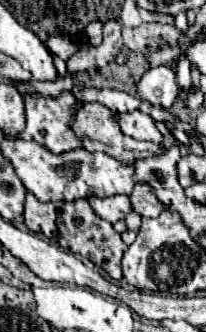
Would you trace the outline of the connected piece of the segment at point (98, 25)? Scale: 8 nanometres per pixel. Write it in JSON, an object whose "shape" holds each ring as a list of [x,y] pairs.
{"shape":[[[94,20],[94,22],[90,22],[90,24],[88,24],[86,34],[88,34],[88,38],[90,38],[90,44],[92,44],[92,46],[102,44],[102,26],[104,26],[104,22],[100,22],[100,20]]]}

